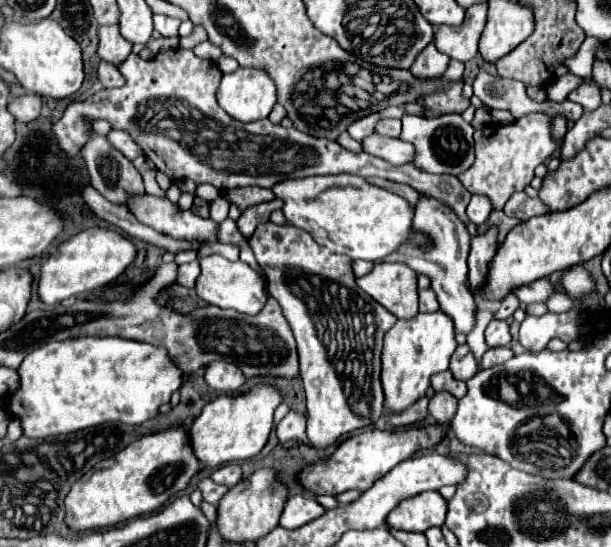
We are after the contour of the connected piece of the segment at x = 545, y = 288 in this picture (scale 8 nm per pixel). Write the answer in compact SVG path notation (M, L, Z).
M544 278L532 282L532 284L526 284L526 286L518 286L512 290L512 294L518 296L520 304L530 304L530 302L546 302L546 298L554 292L552 284Z

